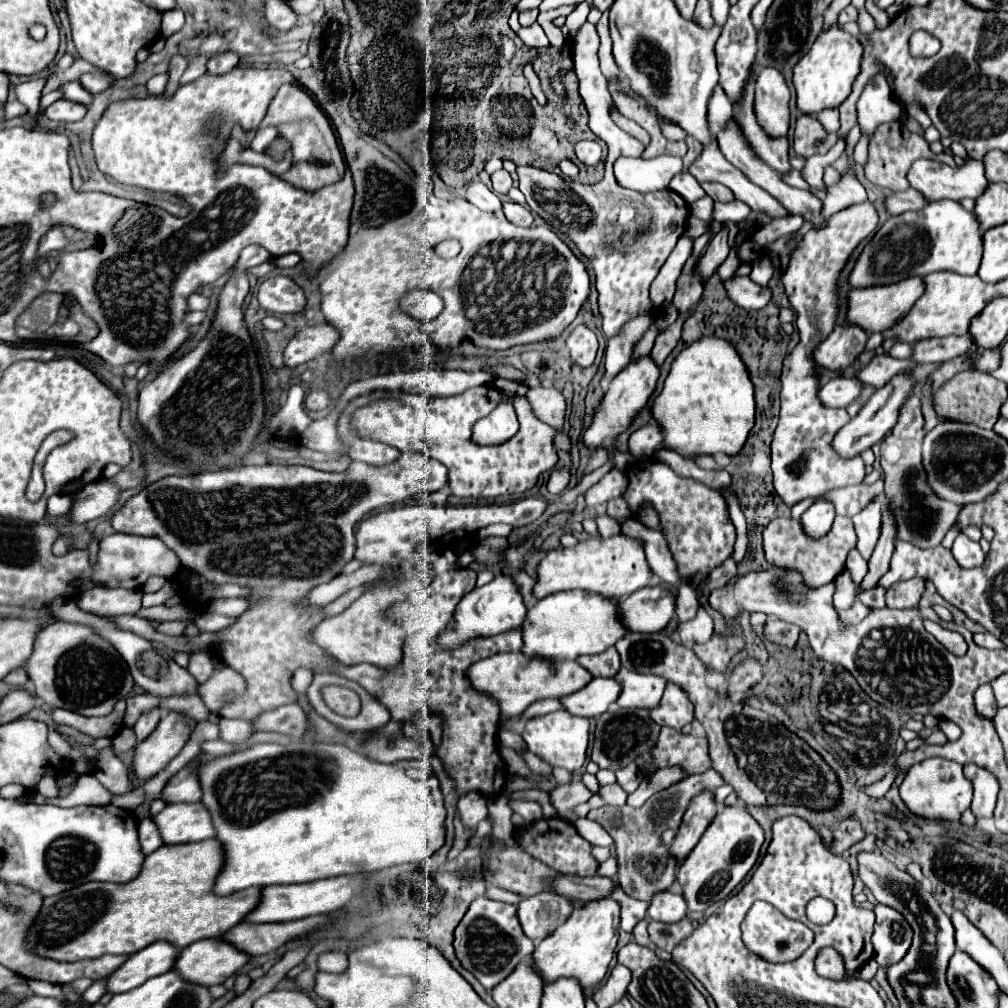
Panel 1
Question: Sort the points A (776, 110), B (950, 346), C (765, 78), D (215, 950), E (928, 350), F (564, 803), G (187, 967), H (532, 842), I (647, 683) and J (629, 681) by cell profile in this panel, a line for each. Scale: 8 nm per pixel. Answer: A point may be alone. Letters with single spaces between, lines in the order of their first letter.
A C
B E
D G
F
H
I J

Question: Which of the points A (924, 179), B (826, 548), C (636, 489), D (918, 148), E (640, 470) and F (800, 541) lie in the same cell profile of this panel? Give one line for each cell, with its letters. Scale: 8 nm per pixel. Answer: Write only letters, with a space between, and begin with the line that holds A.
A
B F
C E
D

